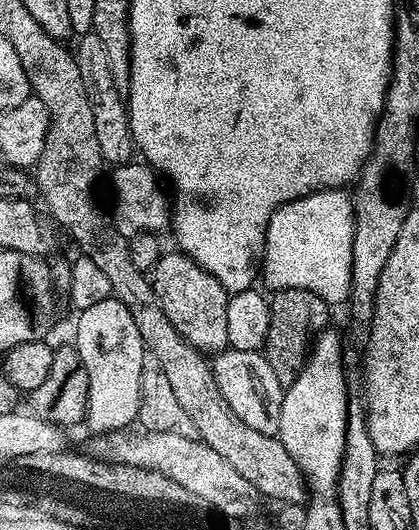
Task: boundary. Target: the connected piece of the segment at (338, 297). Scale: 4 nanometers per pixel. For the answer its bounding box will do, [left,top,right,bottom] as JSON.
[262,188,356,307]

